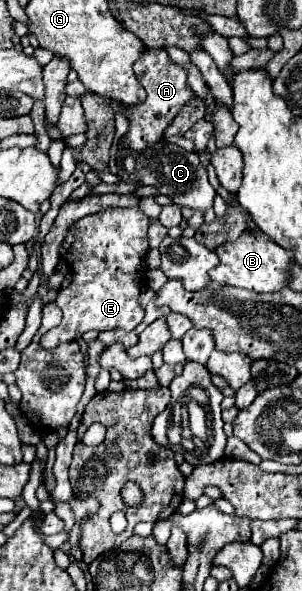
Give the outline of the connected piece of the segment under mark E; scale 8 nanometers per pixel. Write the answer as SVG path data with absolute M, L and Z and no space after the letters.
M130 207L130 209L108 209L98 215L96 213L86 215L70 227L68 235L62 241L64 251L60 251L60 257L70 263L72 281L66 289L58 291L56 305L62 309L64 315L62 315L62 323L58 327L50 329L42 337L44 349L52 349L60 343L74 341L78 335L84 335L90 329L96 329L96 331L106 331L106 329L132 331L132 329L136 329L136 325L144 319L144 309L140 305L140 293L142 293L142 275L148 269L148 263L146 263L148 225L150 223L148 223L146 215L138 207Z

